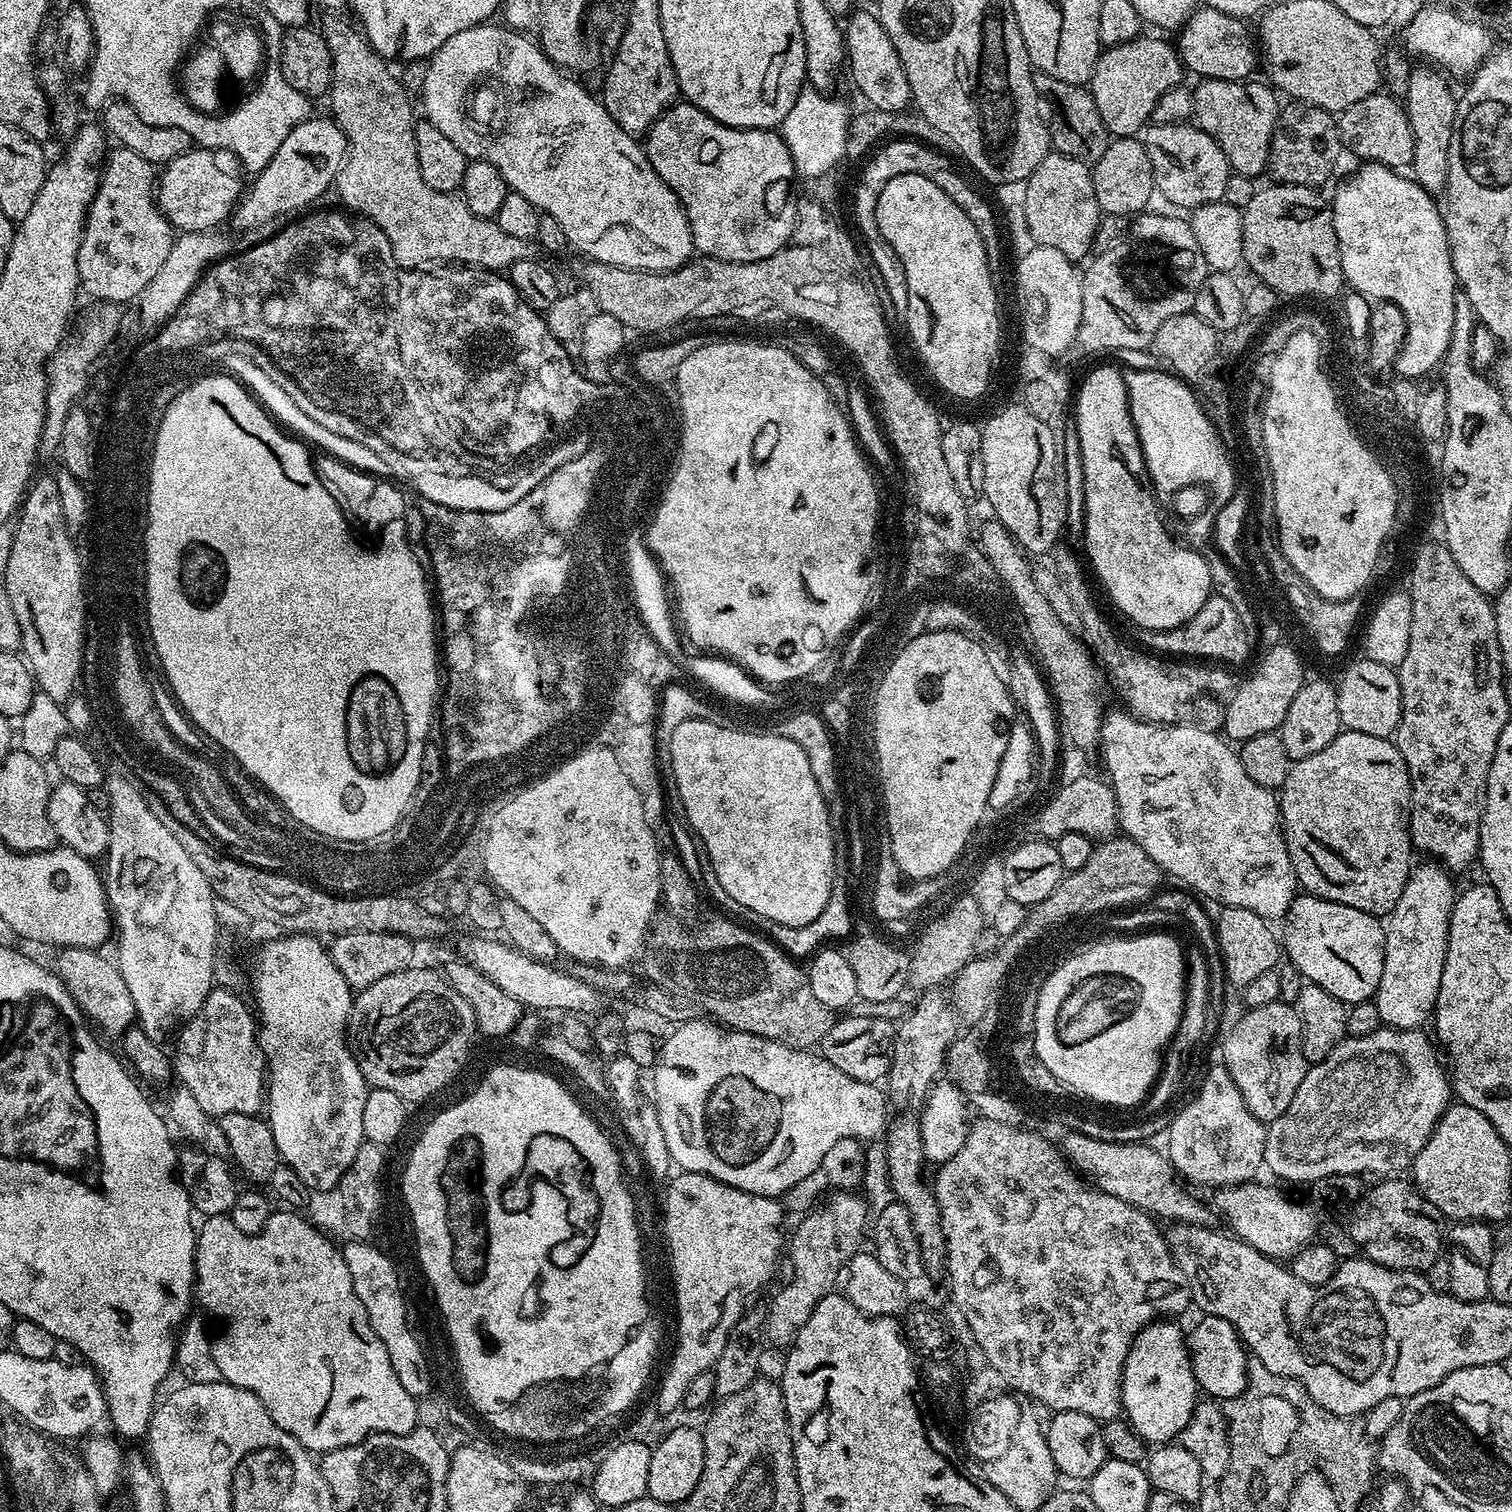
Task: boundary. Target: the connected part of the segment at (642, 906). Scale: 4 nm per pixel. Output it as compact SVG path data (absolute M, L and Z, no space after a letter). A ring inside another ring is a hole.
M588 752L588 756L579 756L577 760L572 760L572 764L568 764L565 772L555 772L552 780L542 781L538 787L529 789L524 796L515 796L512 804L496 804L495 810L489 813L488 821L484 823L484 829L484 856L488 860L487 879L497 892L518 902L518 906L523 906L545 928L546 934L554 938L557 949L567 959L581 960L583 964L601 964L604 968L623 969L641 959L650 929L653 927L652 919L656 916L656 907L660 908L662 904L659 878L662 848L652 833L652 828L647 824L638 790L628 788L628 780L620 776L620 768L616 768L616 760L612 760L608 752Z

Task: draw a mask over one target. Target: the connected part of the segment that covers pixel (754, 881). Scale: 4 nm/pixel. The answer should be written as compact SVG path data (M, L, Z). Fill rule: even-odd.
M690 720L682 722L672 734L670 734L670 746L666 749L668 764L672 767L672 780L676 783L675 799L679 800L688 824L700 841L700 847L704 849L704 855L710 862L722 890L734 902L746 906L746 910L754 910L754 914L762 914L770 922L778 922L782 926L806 926L822 914L826 902L830 898L832 889L832 877L837 875L832 870L832 840L828 836L828 820L824 820L824 804L820 804L820 792L816 792L816 781L813 771L810 770L810 758L802 754L802 746L790 738L781 736L763 736L762 733L746 733L738 730L727 729L725 726L716 726L713 722L704 720Z

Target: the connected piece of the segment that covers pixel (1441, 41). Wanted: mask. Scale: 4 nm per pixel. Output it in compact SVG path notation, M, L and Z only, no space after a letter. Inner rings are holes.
M1443 6L1424 8L1404 28L1402 47L1409 57L1421 56L1421 61L1431 62L1449 77L1471 77L1472 73L1492 55L1492 36L1476 20L1467 20L1467 15Z

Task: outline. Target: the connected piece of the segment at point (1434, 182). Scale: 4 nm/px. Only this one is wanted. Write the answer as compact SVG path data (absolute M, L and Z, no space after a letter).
M1432 66L1413 67L1409 80L1408 95L1402 103L1408 114L1410 130L1414 134L1414 158L1410 165L1410 175L1417 184L1433 194L1447 189L1450 170L1450 138L1454 138L1454 118L1456 117L1457 93L1452 93L1449 77Z

